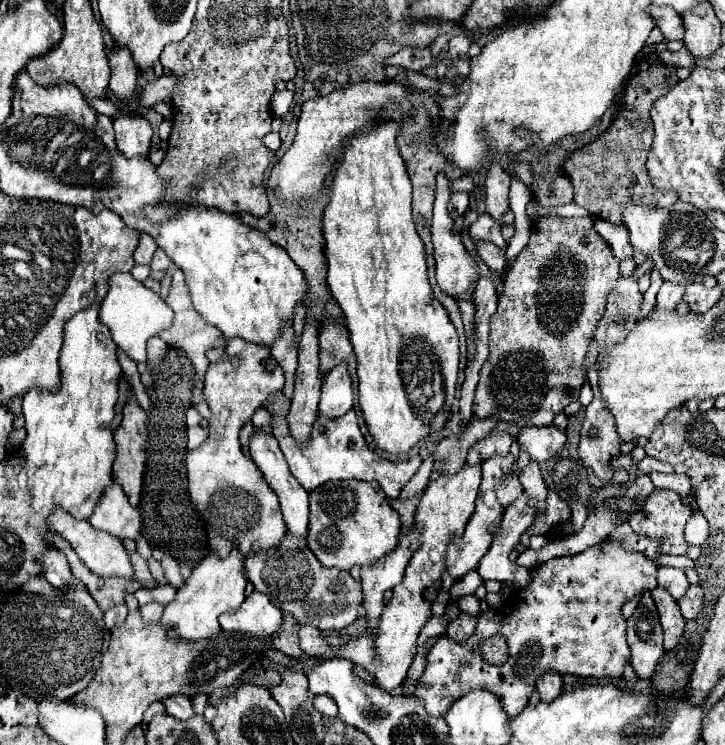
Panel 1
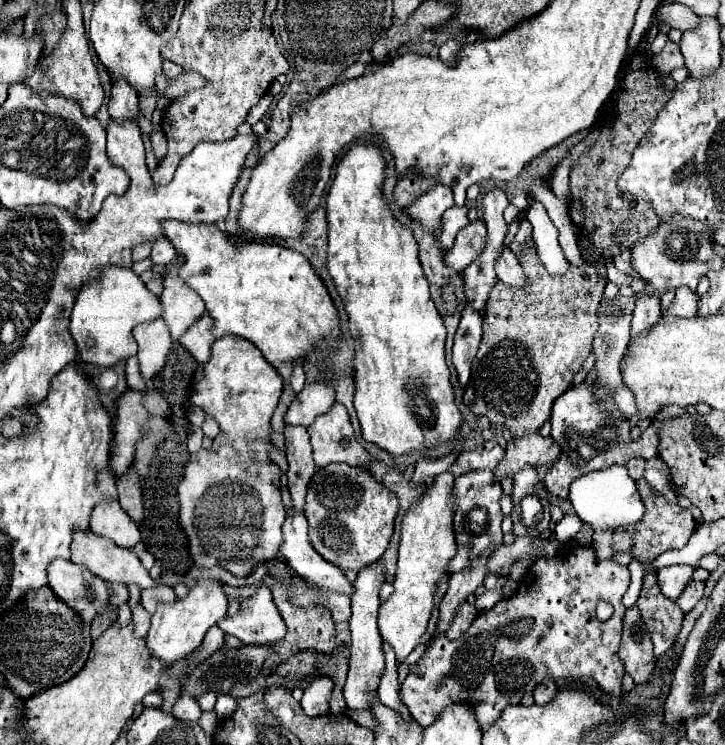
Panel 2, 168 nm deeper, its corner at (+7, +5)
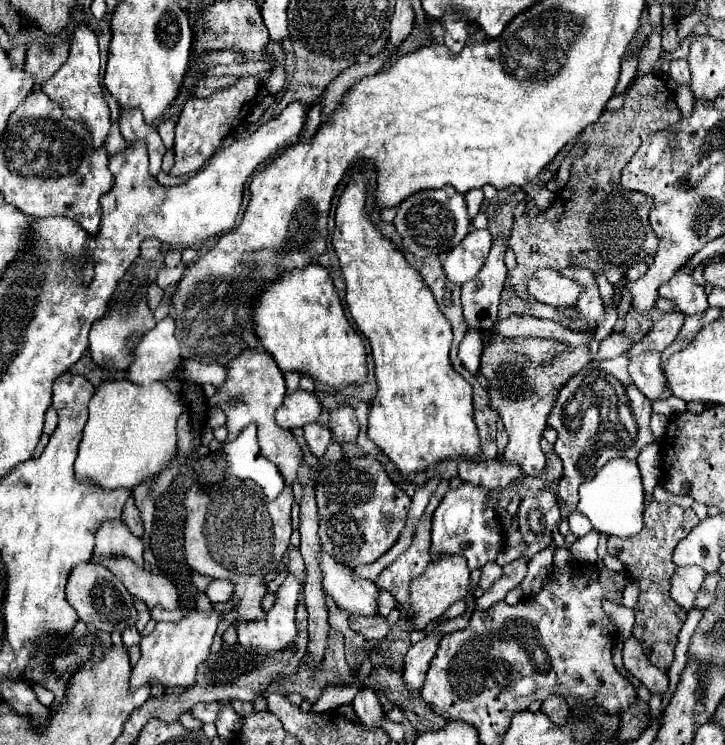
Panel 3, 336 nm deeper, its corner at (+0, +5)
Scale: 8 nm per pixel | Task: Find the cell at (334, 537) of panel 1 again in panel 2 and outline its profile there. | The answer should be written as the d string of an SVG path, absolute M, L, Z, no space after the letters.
M331 463L311 477L305 501L309 541L321 557L339 569L353 571L359 571L381 559L393 535L399 503L397 497L369 471L349 467L345 463Z

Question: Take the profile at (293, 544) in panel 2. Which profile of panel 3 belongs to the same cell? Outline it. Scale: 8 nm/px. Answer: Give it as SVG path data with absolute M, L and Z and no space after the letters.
M322 551L320 565L324 567L324 591L332 595L338 609L348 615L378 615L378 587L372 581L354 579L352 569L336 563L328 553Z

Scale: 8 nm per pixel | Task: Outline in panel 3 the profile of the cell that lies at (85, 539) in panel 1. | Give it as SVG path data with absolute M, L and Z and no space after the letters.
M116 557L116 561L106 561L108 567L128 589L130 595L142 599L150 609L160 605L164 609L178 609L178 589L164 575L154 575L138 565L132 565L126 557Z

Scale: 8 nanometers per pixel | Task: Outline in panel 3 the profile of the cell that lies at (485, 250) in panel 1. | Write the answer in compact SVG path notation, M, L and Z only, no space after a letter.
M538 269L532 281L528 281L528 295L552 307L576 305L582 291L584 287L578 281L566 279L552 269Z

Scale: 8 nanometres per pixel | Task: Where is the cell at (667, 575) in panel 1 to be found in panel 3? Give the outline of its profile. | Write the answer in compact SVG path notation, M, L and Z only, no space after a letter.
M692 565L692 567L678 567L674 577L672 577L672 587L670 587L670 595L672 599L686 611L690 611L694 607L696 601L696 593L702 587L706 573L704 569Z

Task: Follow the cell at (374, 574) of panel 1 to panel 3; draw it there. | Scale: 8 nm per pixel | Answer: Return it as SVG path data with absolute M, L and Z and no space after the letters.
M358 691L354 701L354 711L360 719L360 723L366 727L366 729L372 729L372 727L380 727L378 723L382 721L384 717L384 711L382 711L382 705L378 701L378 695L376 691Z

